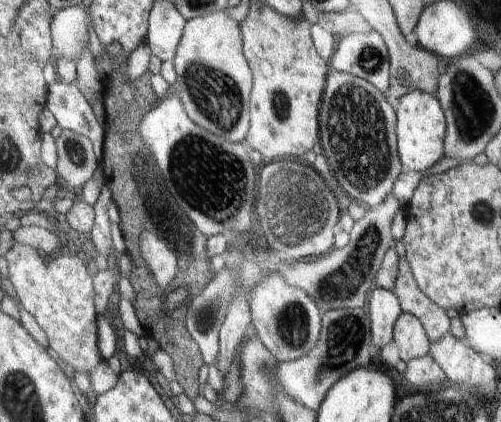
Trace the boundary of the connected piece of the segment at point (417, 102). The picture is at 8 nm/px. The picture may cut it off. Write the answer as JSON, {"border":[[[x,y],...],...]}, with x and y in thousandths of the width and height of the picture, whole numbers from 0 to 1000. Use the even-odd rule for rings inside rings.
{"border":[[[832,213],[800,232],[796,273],[796,351],[814,403],[846,408],[868,396],[892,367],[894,280],[882,242],[860,220]]]}

